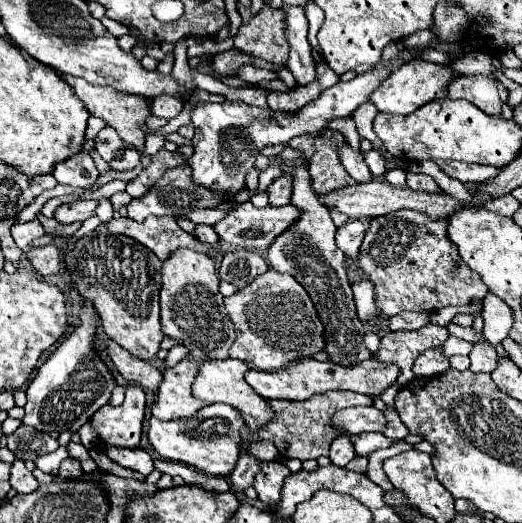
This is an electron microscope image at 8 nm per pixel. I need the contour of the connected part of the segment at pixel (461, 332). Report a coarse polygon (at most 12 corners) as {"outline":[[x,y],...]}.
{"outline":[[449,322],[447,330],[455,338],[475,342],[473,328]]}

